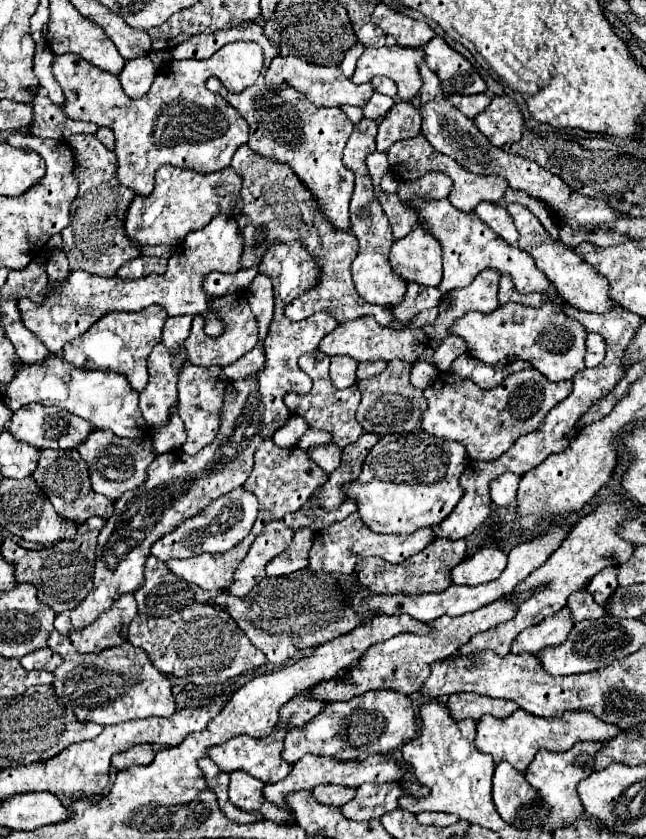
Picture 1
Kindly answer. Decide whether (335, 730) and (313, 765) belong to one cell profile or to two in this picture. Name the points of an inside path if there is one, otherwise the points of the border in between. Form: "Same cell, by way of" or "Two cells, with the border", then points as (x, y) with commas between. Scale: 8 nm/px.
Two cells, with the border (293, 765), (300, 758), (308, 754), (335, 758), (338, 762), (364, 762), (365, 759), (374, 754), (390, 756)

